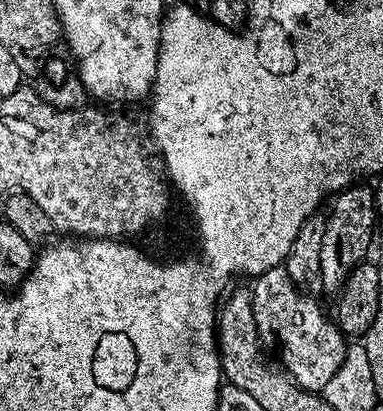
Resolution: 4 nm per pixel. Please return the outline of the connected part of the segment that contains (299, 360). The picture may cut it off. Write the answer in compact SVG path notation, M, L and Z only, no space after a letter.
M282 265L261 271L259 275L253 276L251 283L254 284L248 288L248 294L259 344L266 349L271 347L278 354L277 362L299 387L315 393L323 392L328 381L332 379L332 373L336 373L336 369L342 364L348 346L337 322L327 312L327 316L322 312L321 305L312 296L301 291L302 287L290 279Z

